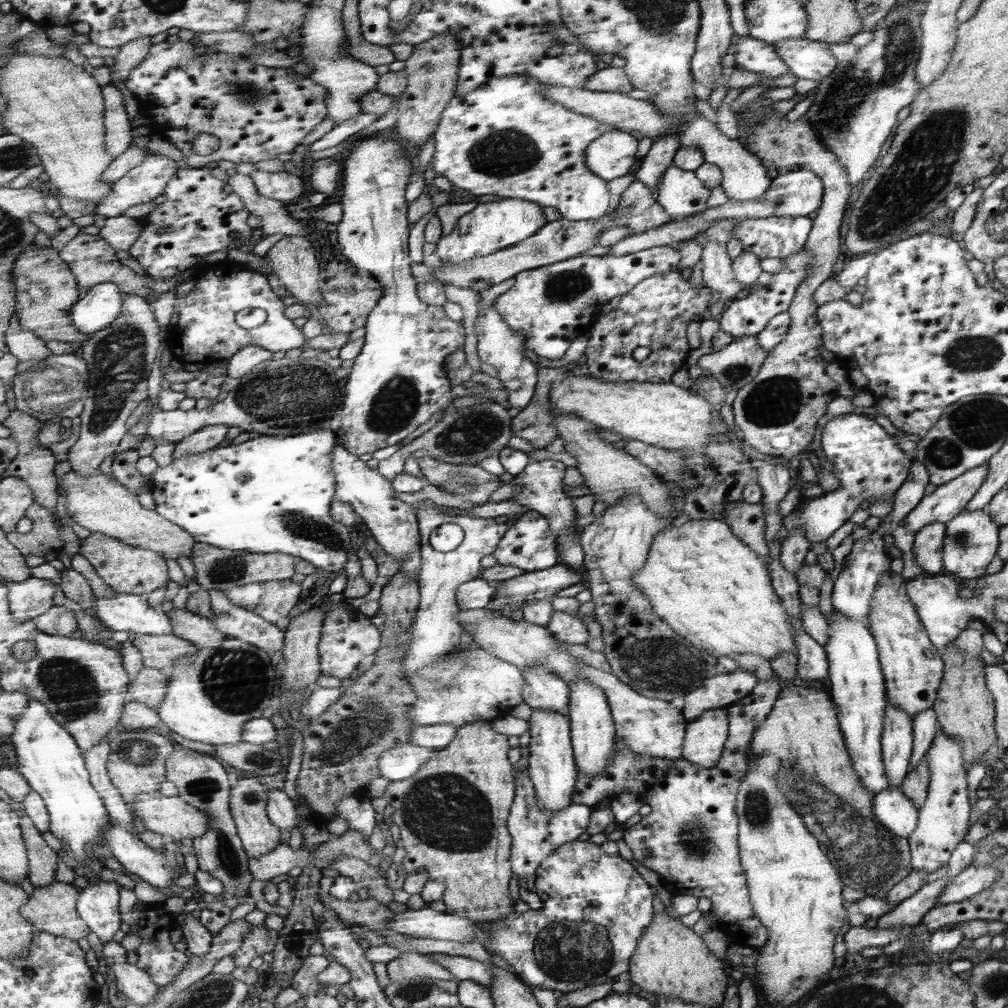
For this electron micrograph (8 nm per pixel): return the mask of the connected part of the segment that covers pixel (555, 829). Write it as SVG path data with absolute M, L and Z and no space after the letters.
M528 769L516 773L517 795L511 804L511 816L508 818L508 829L511 830L513 838L511 844L511 867L512 872L519 878L519 898L528 903L532 909L541 907L539 893L535 890L535 878L539 866L558 847L576 840L580 834L587 832L588 824L591 821L593 808L585 804L572 802L564 812L546 812L540 808L539 797Z

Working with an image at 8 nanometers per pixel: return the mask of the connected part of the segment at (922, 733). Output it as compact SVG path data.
M928 708L926 712L920 712L918 716L911 718L911 722L914 726L914 755L911 757L911 768L914 768L927 756L937 733L938 720L933 708Z

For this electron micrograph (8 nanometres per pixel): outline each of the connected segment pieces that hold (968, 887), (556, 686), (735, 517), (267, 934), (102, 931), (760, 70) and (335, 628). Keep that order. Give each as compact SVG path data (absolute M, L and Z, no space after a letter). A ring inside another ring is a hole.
M996 867L965 868L950 884L946 885L939 896L939 904L959 903L961 900L976 896L984 889L990 888L1000 875Z
M536 667L523 669L524 678L527 678L524 686L525 702L532 710L546 710L546 712L560 712L567 716L568 708L571 706L571 686L560 676L556 676L552 669Z
M747 502L728 503L723 520L731 525L731 531L742 538L752 549L755 549L763 559L769 561L769 548L764 540L765 514L763 504L748 504Z
M253 926L243 938L242 946L231 955L234 964L239 968L248 968L252 960L266 952L274 950L279 931L270 930L265 926Z
M116 881L90 882L79 896L76 909L102 943L110 942L120 930L119 886Z
M734 36L732 46L736 45L736 66L755 72L766 78L786 76L789 72L788 65L780 58L776 49L763 40L748 36Z
M334 602L330 610L325 612L325 616L322 640L319 644L319 664L323 675L334 676L342 681L350 677L366 656L370 657L370 654L375 654L379 650L381 630L378 630L377 626L372 626L370 617L362 614L358 609L354 612L346 612L342 606Z

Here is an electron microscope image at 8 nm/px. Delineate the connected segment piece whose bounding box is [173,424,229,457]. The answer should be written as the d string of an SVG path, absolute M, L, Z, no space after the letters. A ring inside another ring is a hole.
M217 424L201 428L198 432L175 443L173 456L195 455L223 444L228 428L227 424Z

